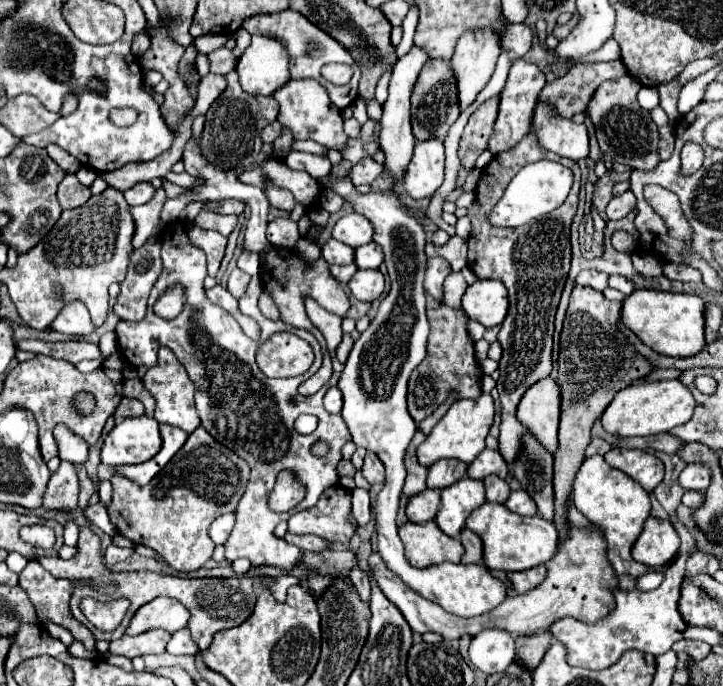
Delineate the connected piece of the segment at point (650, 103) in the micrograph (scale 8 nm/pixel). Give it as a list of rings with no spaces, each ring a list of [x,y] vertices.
[[[642,87],[640,93],[638,93],[638,101],[642,103],[642,107],[646,107],[648,111],[652,111],[654,107],[660,105],[658,89],[656,89],[656,87]]]

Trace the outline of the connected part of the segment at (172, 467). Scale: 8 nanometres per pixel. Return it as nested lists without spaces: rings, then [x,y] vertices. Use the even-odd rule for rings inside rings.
[[[198,427],[148,485],[138,485],[120,473],[112,475],[112,501],[106,507],[110,523],[134,545],[156,549],[174,569],[196,571],[214,551],[214,543],[208,537],[210,523],[218,515],[236,509],[246,489],[248,473],[250,467],[234,451]]]

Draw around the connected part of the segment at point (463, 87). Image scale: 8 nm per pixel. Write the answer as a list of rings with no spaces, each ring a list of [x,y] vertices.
[[[490,29],[466,31],[460,37],[456,53],[450,59],[450,67],[458,83],[458,101],[462,111],[476,101],[476,95],[490,81],[498,55],[500,45]]]

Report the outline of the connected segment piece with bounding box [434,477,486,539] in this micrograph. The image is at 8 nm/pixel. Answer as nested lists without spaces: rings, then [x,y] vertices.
[[[468,477],[460,479],[458,483],[442,489],[440,511],[434,521],[446,535],[458,539],[468,515],[484,503],[486,503],[484,483]]]

